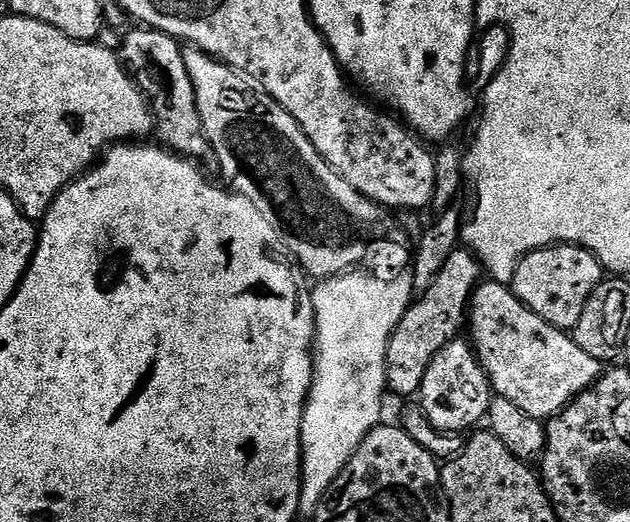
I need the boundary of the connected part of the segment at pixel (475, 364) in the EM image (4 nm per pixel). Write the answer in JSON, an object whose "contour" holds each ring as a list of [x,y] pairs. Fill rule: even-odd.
{"contour":[[[456,336],[437,352],[437,356],[433,356],[433,364],[429,364],[425,371],[425,380],[421,380],[417,395],[419,405],[425,408],[425,416],[429,416],[429,424],[446,434],[466,435],[474,431],[478,427],[475,425],[486,419],[493,397],[491,382],[479,362],[479,355],[474,345],[464,338]]]}

